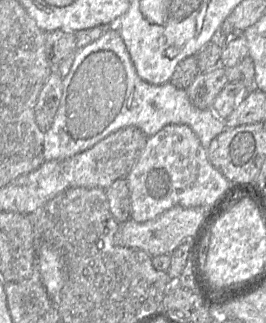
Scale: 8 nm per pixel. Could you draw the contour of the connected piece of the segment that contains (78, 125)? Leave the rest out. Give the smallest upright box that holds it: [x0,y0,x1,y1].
[44,26,226,160]

